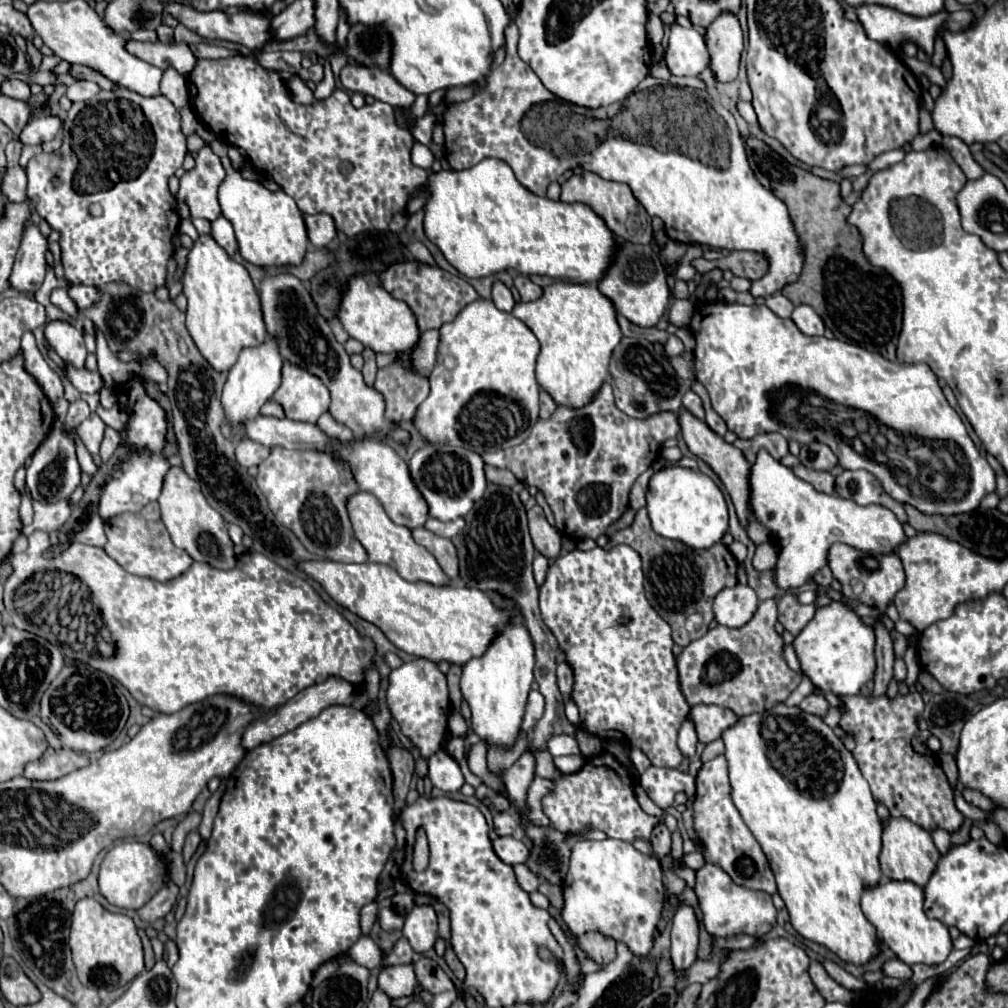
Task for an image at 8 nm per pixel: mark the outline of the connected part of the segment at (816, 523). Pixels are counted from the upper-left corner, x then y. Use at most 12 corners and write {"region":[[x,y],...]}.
{"region":[[764,449],[750,509],[800,587],[832,543],[892,555],[908,537],[880,505],[814,491]]}

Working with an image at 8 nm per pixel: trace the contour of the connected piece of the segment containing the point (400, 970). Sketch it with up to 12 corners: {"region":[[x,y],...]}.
{"region":[[412,965],[382,969],[378,987],[392,999],[416,995],[432,1007]]}

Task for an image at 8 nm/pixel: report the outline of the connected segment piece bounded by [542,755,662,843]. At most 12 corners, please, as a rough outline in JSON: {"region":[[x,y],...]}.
{"region":[[612,755],[556,779],[542,799],[562,833],[584,827],[650,841],[662,817],[640,809]]}

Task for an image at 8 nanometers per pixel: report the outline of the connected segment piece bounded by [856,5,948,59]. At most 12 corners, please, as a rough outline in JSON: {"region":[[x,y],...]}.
{"region":[[880,5],[856,7],[870,39],[890,49],[902,41],[932,59],[948,13],[920,19]]}

